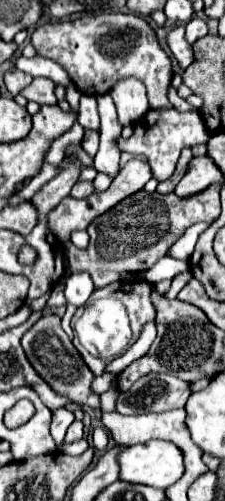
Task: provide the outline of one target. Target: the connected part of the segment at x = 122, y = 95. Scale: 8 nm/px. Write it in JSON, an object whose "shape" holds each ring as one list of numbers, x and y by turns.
{"shape":[[125,78,117,82,109,94,115,100,121,126,137,124,149,110,145,86,141,82,135,82,135,78]]}

